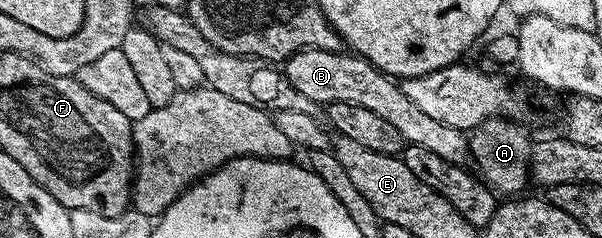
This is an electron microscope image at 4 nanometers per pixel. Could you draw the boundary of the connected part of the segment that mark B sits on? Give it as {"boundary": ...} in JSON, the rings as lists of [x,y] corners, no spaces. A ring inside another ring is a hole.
{"boundary":[[[301,50],[285,59],[283,73],[291,88],[295,88],[295,92],[303,92],[307,100],[318,104],[359,104],[359,108],[367,108],[377,113],[382,120],[388,120],[393,127],[399,128],[399,136],[403,136],[406,144],[427,148],[448,162],[461,164],[466,161],[464,158],[469,154],[466,131],[456,130],[451,128],[451,124],[443,124],[432,116],[427,116],[407,97],[394,79],[383,71],[376,70],[366,58],[358,58],[352,52]]]}

